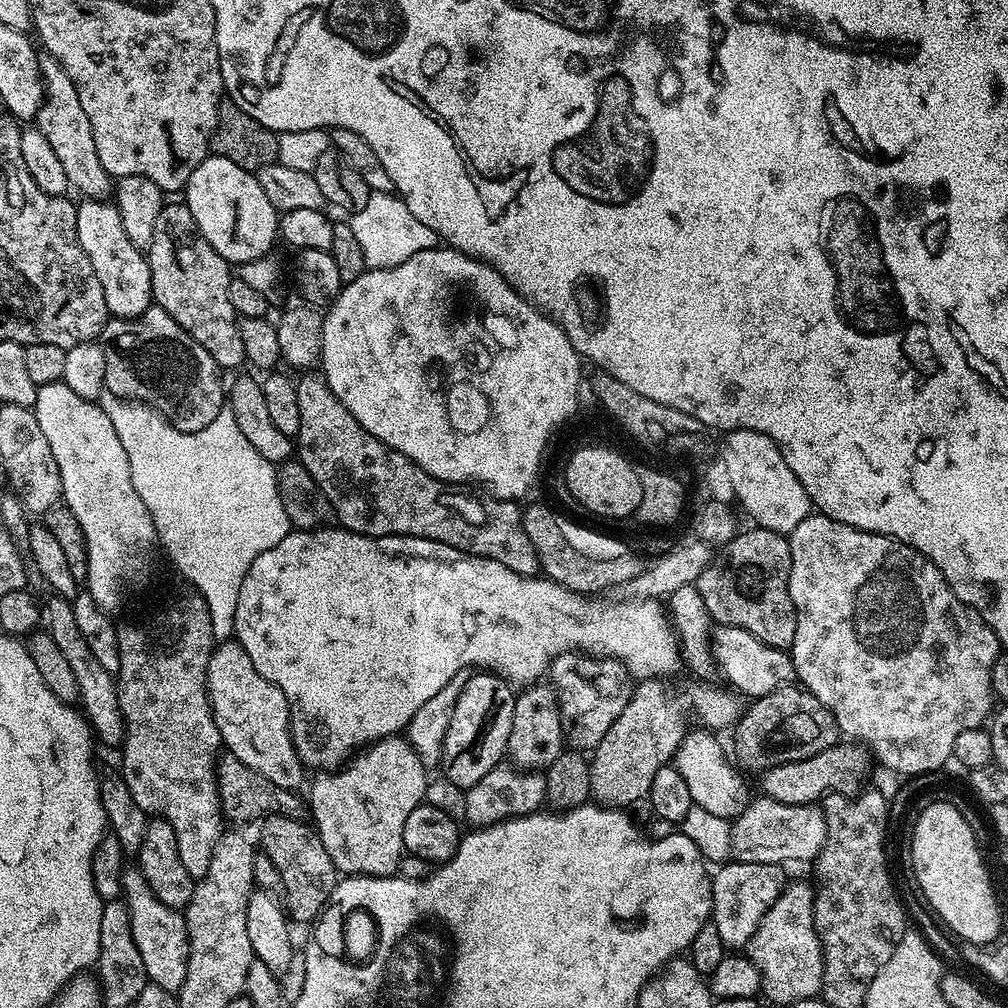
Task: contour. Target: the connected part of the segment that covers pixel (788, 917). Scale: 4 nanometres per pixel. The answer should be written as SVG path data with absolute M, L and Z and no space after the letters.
M804 880L798 881L797 884L789 883L774 902L774 906L770 906L770 910L766 910L762 922L758 922L758 930L754 930L754 934L750 938L746 955L758 970L760 992L765 1001L768 999L772 1004L790 1006L799 1000L810 1000L821 995L824 986L824 951L814 926L812 907L815 901L813 885L808 885Z

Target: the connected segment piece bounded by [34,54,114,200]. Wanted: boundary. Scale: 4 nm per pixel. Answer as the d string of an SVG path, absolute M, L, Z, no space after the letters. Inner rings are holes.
M47 54L40 56L40 74L44 78L44 100L35 114L34 126L42 130L42 135L50 141L54 155L62 161L69 185L77 188L81 197L108 200L114 192L114 180L102 162L98 162L98 150L94 150L94 130L90 130L90 118L86 118L86 110L82 110L82 101L78 98L78 90L74 90L74 82L70 82L70 74L66 74L63 66Z

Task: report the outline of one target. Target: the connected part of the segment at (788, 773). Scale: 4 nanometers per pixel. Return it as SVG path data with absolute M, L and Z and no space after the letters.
M837 742L832 748L822 750L822 754L814 754L810 758L802 758L801 760L768 768L759 777L759 791L770 797L771 800L777 800L783 804L816 804L821 797L829 792L852 794L861 787L860 779L868 772L868 760L870 761L869 753L859 743Z

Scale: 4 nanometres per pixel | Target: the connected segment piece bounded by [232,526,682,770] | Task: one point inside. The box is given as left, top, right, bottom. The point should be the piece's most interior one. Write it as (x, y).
(357, 631)

